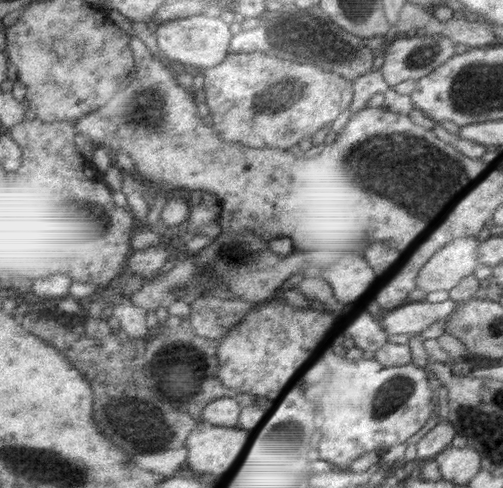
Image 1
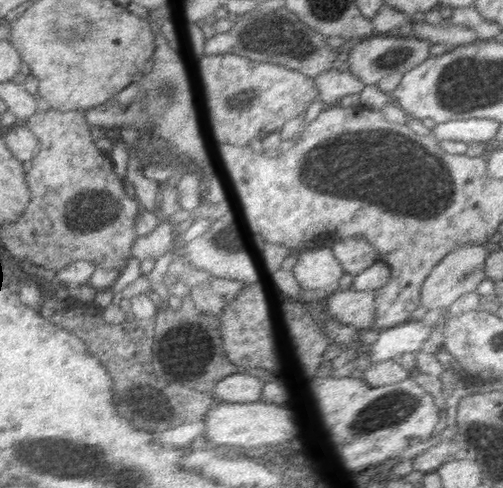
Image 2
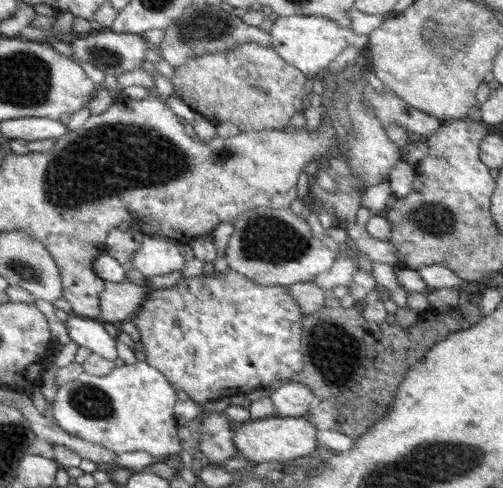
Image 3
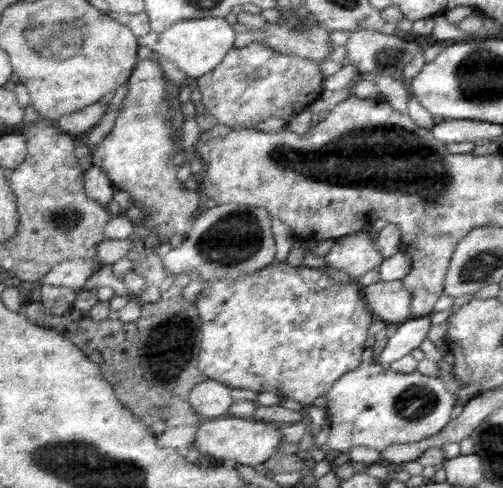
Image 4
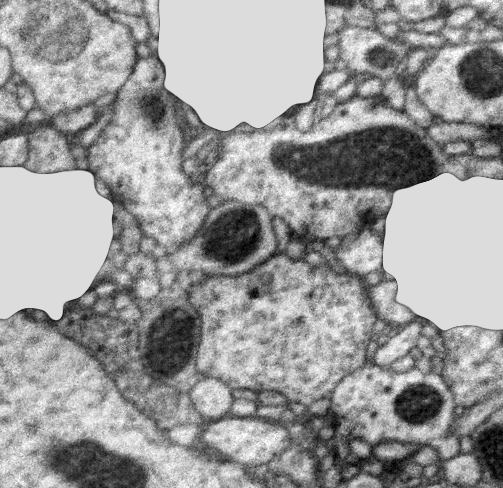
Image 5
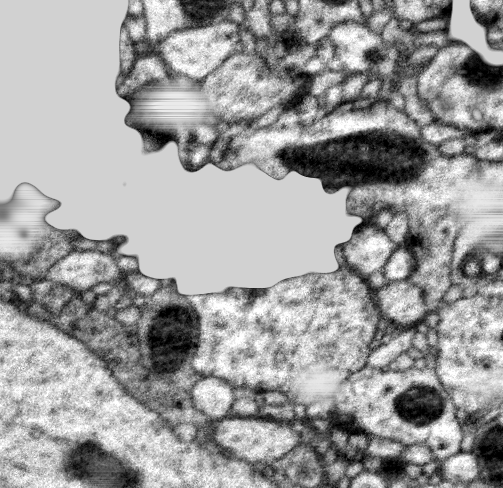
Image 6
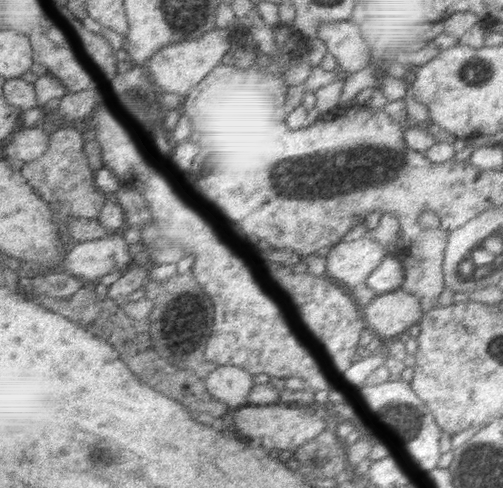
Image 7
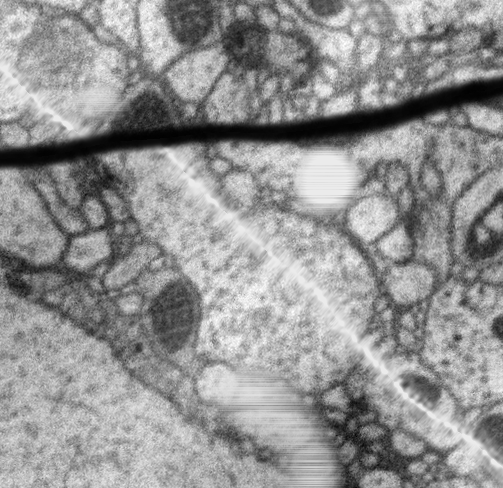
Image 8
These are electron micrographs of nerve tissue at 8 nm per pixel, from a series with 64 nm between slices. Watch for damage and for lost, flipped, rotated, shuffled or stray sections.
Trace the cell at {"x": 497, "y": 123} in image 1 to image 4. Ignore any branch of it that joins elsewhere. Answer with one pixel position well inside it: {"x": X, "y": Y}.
{"x": 455, "y": 130}

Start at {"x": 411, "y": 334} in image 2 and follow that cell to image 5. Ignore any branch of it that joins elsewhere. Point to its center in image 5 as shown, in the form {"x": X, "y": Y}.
{"x": 409, "y": 336}

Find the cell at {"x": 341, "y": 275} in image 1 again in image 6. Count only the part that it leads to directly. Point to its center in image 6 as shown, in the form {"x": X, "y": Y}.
{"x": 368, "y": 250}

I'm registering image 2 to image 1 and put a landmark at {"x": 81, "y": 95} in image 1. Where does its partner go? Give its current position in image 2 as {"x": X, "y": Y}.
{"x": 94, "y": 84}

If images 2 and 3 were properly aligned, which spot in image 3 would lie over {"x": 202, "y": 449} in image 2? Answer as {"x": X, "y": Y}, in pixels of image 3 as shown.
{"x": 327, "y": 460}

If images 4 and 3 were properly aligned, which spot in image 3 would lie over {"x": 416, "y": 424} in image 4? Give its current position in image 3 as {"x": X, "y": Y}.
{"x": 86, "y": 424}

